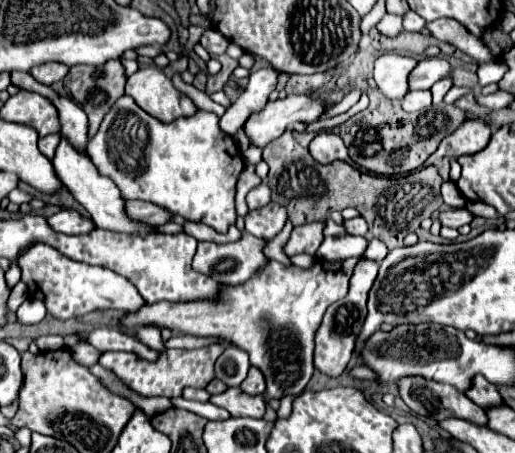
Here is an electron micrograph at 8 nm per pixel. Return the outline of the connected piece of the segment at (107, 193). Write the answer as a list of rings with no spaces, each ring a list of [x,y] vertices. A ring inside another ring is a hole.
[[[61,138],[59,146],[57,146],[57,152],[53,158],[53,168],[55,168],[57,178],[67,186],[67,190],[73,194],[73,198],[89,212],[89,216],[97,228],[113,230],[113,232],[127,232],[127,234],[133,234],[133,232],[151,234],[153,232],[153,226],[145,226],[141,222],[133,222],[127,218],[127,214],[123,210],[125,200],[121,198],[119,188],[111,182],[111,178],[101,176],[97,172],[95,164],[87,158],[87,154],[79,154],[79,150],[75,150],[75,146],[71,146],[67,142],[67,138]]]

